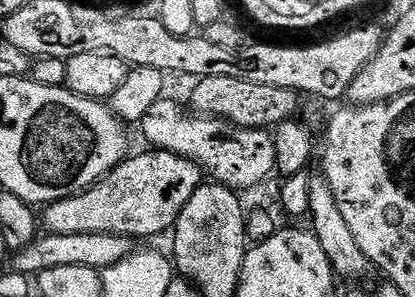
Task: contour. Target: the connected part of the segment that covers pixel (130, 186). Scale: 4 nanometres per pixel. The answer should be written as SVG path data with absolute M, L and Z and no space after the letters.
M154 148L154 150L148 150L146 152L142 152L134 157L132 155L127 157L124 162L124 169L126 168L126 172L122 172L123 170L115 171L107 176L107 178L103 179L102 187L104 186L104 191L101 192L100 198L94 208L94 210L86 210L84 212L80 212L78 210L73 210L72 207L68 206L70 204L52 204L47 207L48 210L48 228L47 231L50 234L54 235L76 235L76 234L86 234L86 233L95 233L95 234L111 234L116 236L124 236L131 240L138 240L138 238L144 238L146 236L156 236L162 233L164 230L173 229L177 222L178 216L181 215L181 208L185 206L190 200L190 197L193 196L194 192L197 191L197 188L205 183L205 180L212 179L212 170L208 170L208 166L202 166L204 162L201 162L200 165L194 163L194 160L190 160L189 158L175 157L173 153L168 150L161 148Z

